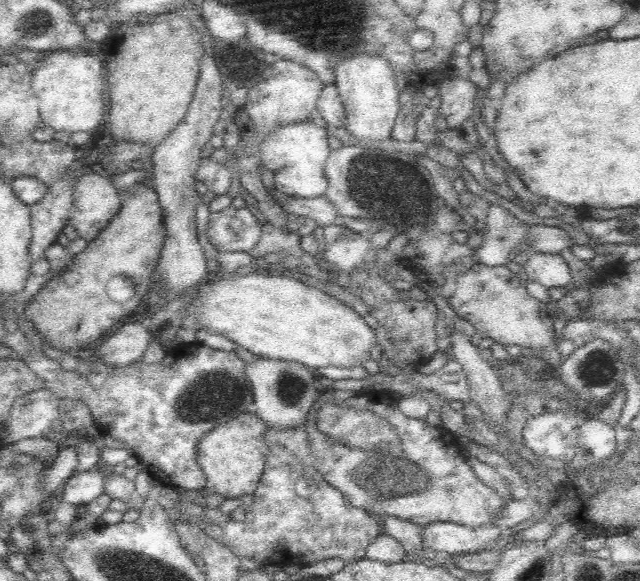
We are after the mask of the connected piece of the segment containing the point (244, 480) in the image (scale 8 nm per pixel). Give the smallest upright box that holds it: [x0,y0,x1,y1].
[197,408,269,498]

